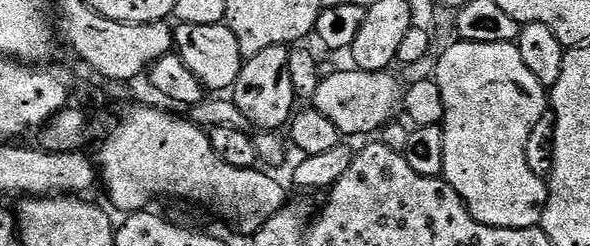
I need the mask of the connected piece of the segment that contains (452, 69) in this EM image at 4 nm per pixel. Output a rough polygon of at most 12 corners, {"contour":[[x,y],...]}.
{"contour":[[456,41],[443,178],[488,227],[540,224],[547,89],[516,42]]}

